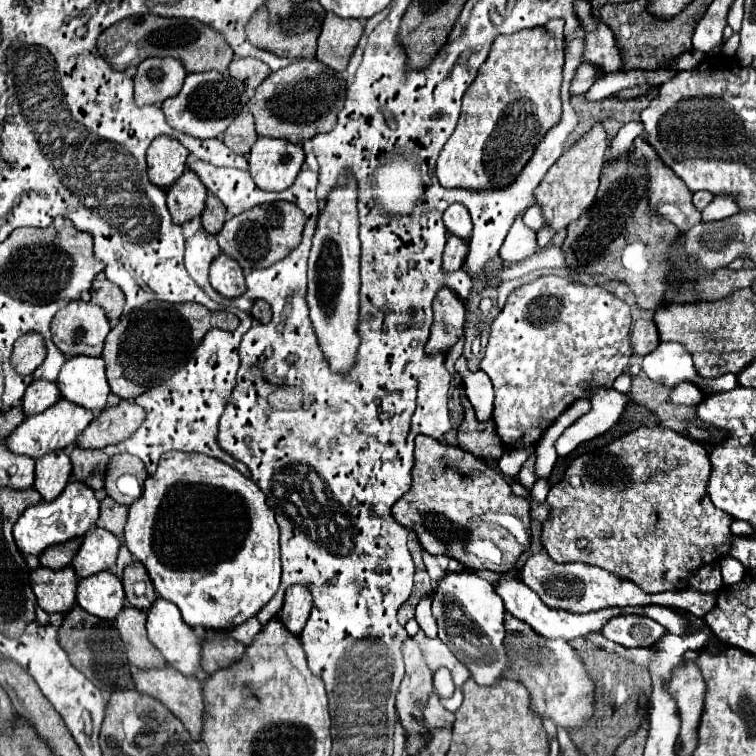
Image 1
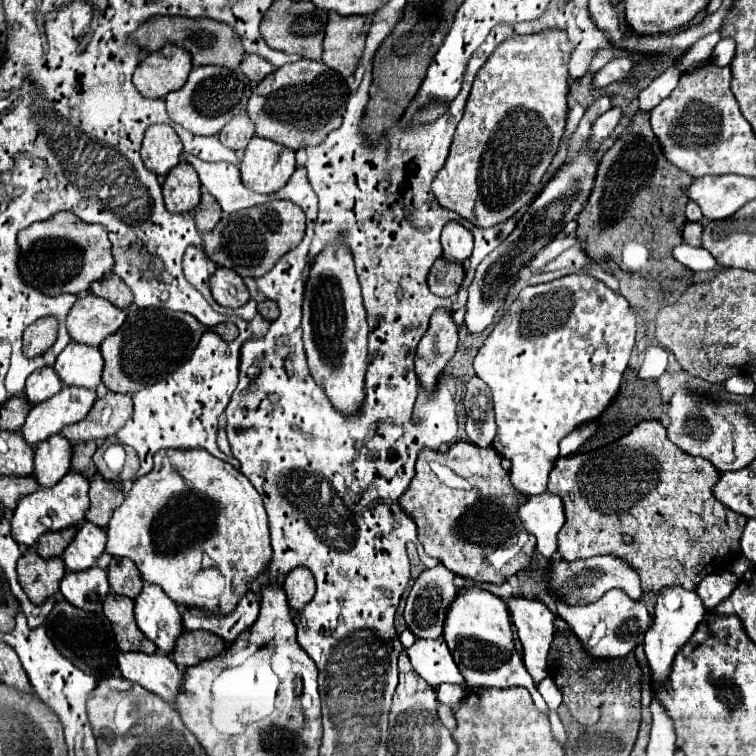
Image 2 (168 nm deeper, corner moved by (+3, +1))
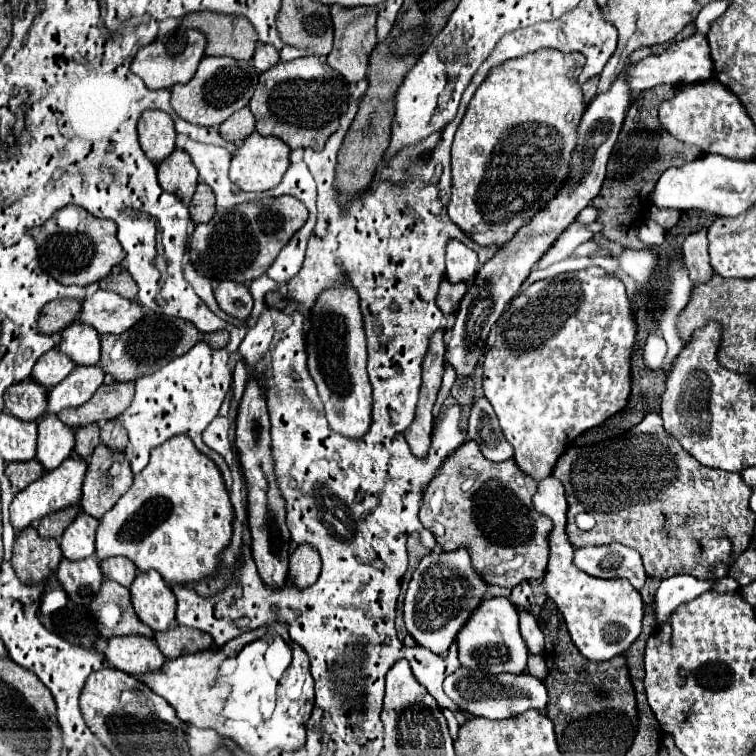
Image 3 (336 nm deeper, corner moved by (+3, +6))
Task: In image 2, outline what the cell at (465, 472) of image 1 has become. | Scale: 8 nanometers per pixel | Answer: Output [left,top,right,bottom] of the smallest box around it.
[399,442,531,584]

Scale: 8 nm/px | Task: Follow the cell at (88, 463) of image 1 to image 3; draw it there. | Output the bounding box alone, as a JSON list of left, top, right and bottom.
[75,423,101,459]

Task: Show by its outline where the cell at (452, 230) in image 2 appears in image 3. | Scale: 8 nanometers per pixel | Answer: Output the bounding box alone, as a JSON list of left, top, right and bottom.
[447,241,479,283]

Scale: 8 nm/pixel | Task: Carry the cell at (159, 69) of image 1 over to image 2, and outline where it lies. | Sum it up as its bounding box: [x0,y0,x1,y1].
[133,46,189,98]

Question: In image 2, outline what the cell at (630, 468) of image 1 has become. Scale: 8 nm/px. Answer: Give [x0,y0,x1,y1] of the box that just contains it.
[547,420,747,592]

